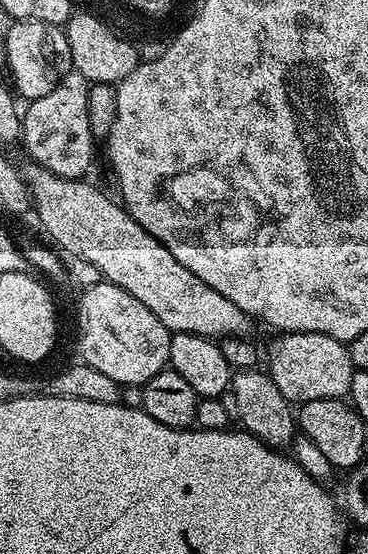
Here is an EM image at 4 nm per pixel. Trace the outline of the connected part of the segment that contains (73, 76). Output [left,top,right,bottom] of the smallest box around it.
[21,71,97,180]

